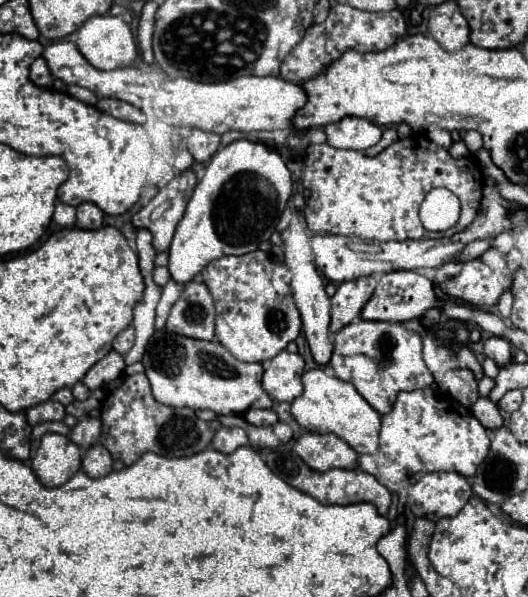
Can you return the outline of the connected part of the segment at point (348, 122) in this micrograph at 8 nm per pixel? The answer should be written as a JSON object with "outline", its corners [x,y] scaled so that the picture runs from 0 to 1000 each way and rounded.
{"outline":[[[655,196],[644,206],[621,209],[614,219],[621,226],[621,243],[674,253],[689,253],[712,243],[723,229],[723,216],[716,209],[678,196]]]}

